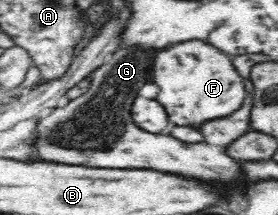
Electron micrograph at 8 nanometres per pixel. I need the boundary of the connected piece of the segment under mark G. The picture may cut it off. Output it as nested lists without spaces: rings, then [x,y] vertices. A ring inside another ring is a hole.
[[[122,42],[121,46],[105,62],[96,68],[89,79],[87,92],[70,100],[63,107],[55,107],[47,116],[36,120],[37,128],[35,137],[35,152],[33,158],[29,160],[45,160],[45,162],[59,162],[59,164],[79,164],[79,166],[91,166],[91,168],[149,168],[149,170],[161,170],[161,172],[173,172],[185,178],[197,178],[203,182],[221,182],[221,184],[231,184],[233,180],[239,180],[241,168],[239,164],[229,158],[224,150],[219,150],[217,146],[211,146],[207,142],[187,143],[177,140],[173,136],[165,136],[161,133],[151,133],[143,131],[137,127],[130,113],[133,101],[138,97],[141,87],[147,82],[151,82],[151,52],[141,46],[129,46]]]

